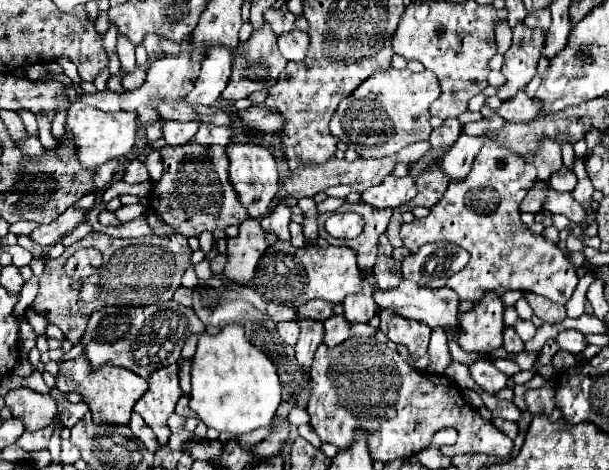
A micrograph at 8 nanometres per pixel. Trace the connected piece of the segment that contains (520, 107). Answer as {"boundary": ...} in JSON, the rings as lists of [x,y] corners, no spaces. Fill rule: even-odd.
{"boundary":[[[520,92],[512,100],[502,102],[502,106],[496,108],[496,110],[482,108],[482,116],[484,118],[500,116],[506,122],[530,122],[532,118],[536,118],[538,112],[540,112],[540,102],[536,102],[534,98],[526,96],[526,92]]]}

